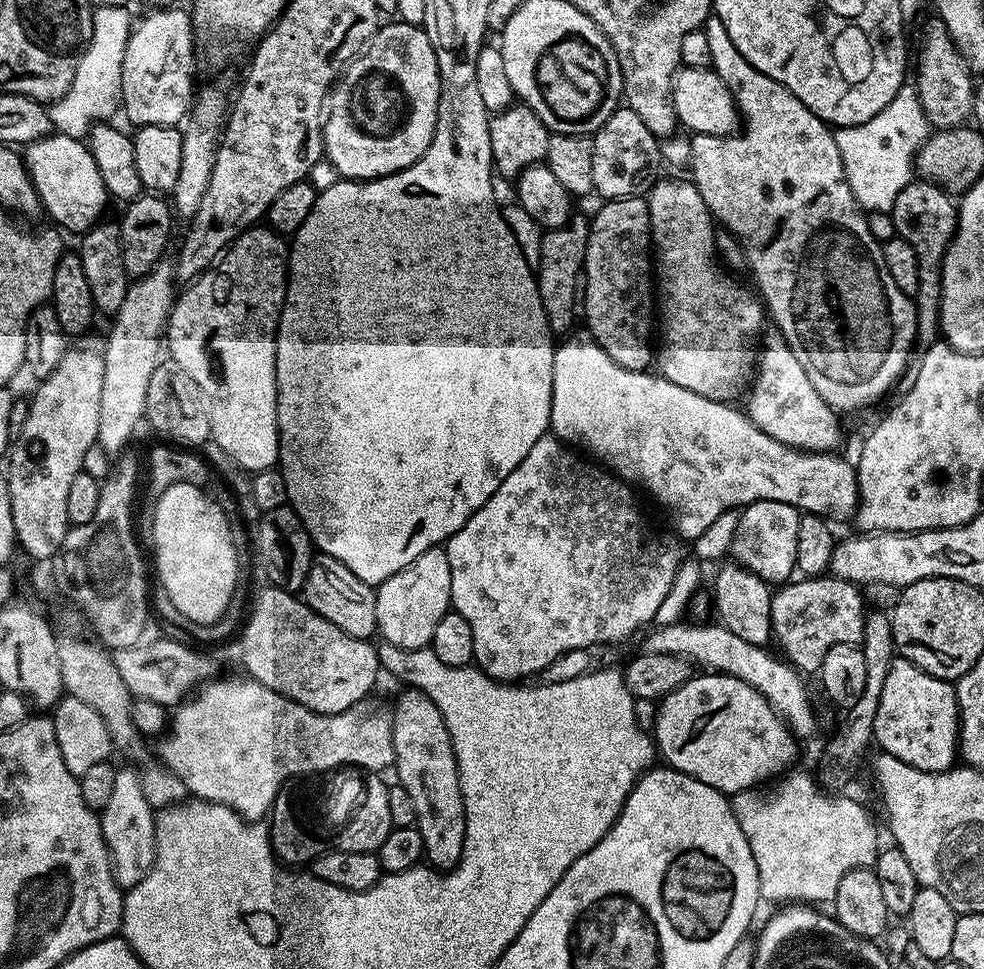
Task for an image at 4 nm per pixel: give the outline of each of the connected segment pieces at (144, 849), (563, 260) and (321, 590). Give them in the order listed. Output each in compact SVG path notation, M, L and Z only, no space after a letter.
M124 766L117 771L110 802L106 802L99 817L108 853L112 855L112 873L116 876L116 884L121 890L138 886L154 859L154 810L146 802L139 775L131 767Z
M576 214L565 227L545 231L542 238L540 261L534 271L538 294L542 298L542 310L546 310L548 329L554 334L571 333L572 323L578 320L578 285L584 270L589 223L587 215Z
M320 554L313 559L302 589L302 599L326 622L334 622L338 630L359 640L368 640L377 635L376 630L376 588L362 582L358 574L346 570L338 558Z

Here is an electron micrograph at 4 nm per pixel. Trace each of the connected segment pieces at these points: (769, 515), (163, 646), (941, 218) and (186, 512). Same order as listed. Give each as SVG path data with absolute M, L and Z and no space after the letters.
M755 500L740 512L738 530L734 530L731 559L746 570L758 574L769 582L788 582L796 572L798 554L798 522L801 518L799 508L786 502Z
M152 640L149 644L141 642L135 646L117 648L120 649L113 651L111 657L114 666L118 666L118 674L122 674L122 682L126 682L133 697L141 696L150 702L165 706L179 705L189 693L217 675L216 664L210 657L176 640Z
M923 178L913 179L905 186L902 194L894 202L891 213L896 227L897 236L902 237L910 246L914 246L914 254L918 254L918 290L914 297L916 306L916 339L921 345L927 346L937 339L940 331L940 279L944 269L944 255L952 244L952 237L956 235L957 205L953 197L945 192L938 184L933 184Z
M175 484L170 486L164 493L154 500L153 512L153 536L151 538L151 547L156 547L156 572L160 575L158 584L165 588L170 596L170 601L178 608L179 613L184 615L190 622L198 624L210 624L218 622L226 612L226 606L230 602L230 596L234 591L235 579L237 577L237 563L234 554L234 542L230 538L230 526L226 522L226 514L220 508L215 499L212 500L204 493L205 489L199 484Z

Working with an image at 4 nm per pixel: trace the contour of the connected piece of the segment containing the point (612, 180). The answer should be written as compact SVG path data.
M626 106L617 107L614 114L592 136L594 146L594 192L605 201L647 193L657 179L660 168L661 141Z

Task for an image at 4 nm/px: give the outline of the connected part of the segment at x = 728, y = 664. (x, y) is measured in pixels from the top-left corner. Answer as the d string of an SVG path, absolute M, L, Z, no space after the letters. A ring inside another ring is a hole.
M692 622L696 624L664 624L657 632L652 632L648 636L647 651L657 652L658 654L674 654L684 660L692 661L693 665L702 667L704 670L711 670L716 674L733 676L758 690L760 694L770 702L770 706L779 716L784 719L792 735L801 741L808 740L816 732L816 708L812 705L812 696L808 693L808 688L804 685L805 677L797 672L787 660L781 658L775 651L767 652L769 649L763 644L746 642L743 638L738 638L738 634L730 634L723 624L713 622L713 624L704 624L708 622Z

